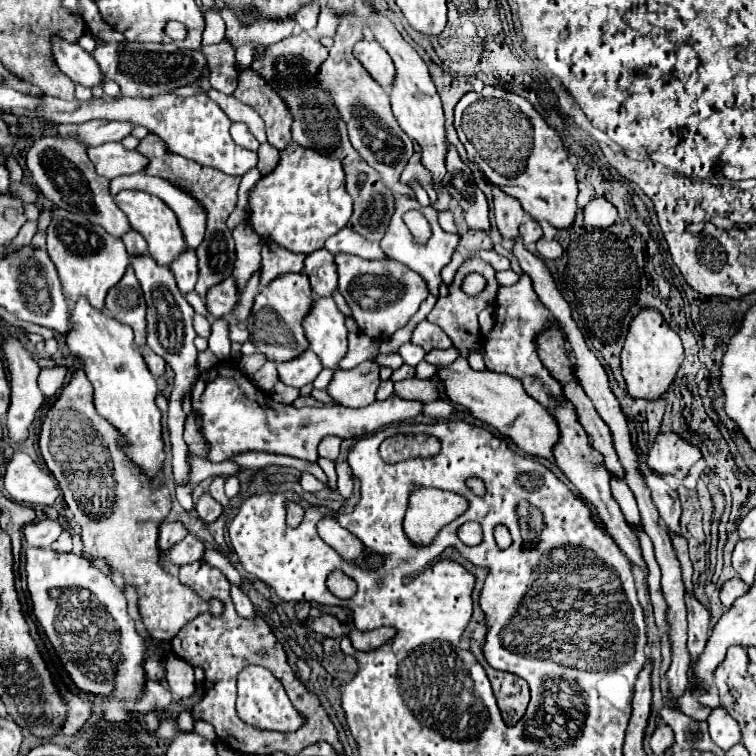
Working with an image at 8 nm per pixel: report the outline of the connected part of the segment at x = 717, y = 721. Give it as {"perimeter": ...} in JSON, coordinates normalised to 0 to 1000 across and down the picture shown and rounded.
{"perimeter":[[[944,938],[937,948],[937,959],[939,959],[939,975],[942,980],[955,988],[958,993],[968,991],[974,983],[981,980],[981,970],[979,970],[979,962],[976,956],[955,938]]]}

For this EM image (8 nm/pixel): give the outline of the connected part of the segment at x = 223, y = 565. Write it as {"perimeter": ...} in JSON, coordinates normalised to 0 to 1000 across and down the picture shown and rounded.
{"perimeter":[[[271,728],[269,741],[294,755],[304,771],[319,775],[319,763],[315,755],[291,730]]]}

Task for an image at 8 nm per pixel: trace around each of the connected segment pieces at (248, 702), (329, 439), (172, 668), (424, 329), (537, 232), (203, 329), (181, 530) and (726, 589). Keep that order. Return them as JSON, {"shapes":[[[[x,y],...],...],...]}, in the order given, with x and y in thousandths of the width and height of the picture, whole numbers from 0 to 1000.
{"shapes":[[[[328,880],[315,893],[315,927],[312,927],[315,948],[341,964],[357,964],[357,967],[389,967],[399,959],[399,951],[394,948],[394,940],[389,937],[381,919],[376,919],[373,903],[349,882]]],[[[431,575],[431,578],[423,583],[423,589],[421,589],[421,599],[423,599],[426,604],[434,604],[434,607],[439,607],[439,610],[442,610],[442,607],[447,604],[450,586],[452,586],[452,581],[450,581],[450,578]]],[[[230,864],[220,872],[220,903],[233,925],[251,922],[257,917],[257,885]]],[[[563,422],[556,425],[556,427],[548,433],[542,451],[545,451],[548,456],[556,456],[561,464],[569,464],[569,462],[574,462],[574,459],[579,459],[579,462],[593,462],[593,459],[598,459],[598,451],[593,448],[593,443],[587,443],[587,438],[585,438],[582,433],[571,430],[571,427],[563,425]]],[[[696,287],[693,295],[688,298],[688,311],[690,311],[693,321],[701,324],[701,321],[709,321],[717,313],[717,303],[714,303],[714,298],[706,290]]],[[[259,414],[259,417],[257,417],[257,438],[259,438],[265,446],[278,446],[278,422]]],[[[217,689],[214,697],[212,697],[212,710],[209,710],[209,721],[214,729],[222,729],[230,718],[235,718],[238,713],[243,713],[249,708],[249,700],[238,692],[238,689],[230,689],[230,692],[222,692]]],[[[971,763],[966,769],[960,769],[952,780],[952,795],[959,806],[964,806],[971,795],[984,787],[989,782],[991,775],[979,766],[979,763]]]]}

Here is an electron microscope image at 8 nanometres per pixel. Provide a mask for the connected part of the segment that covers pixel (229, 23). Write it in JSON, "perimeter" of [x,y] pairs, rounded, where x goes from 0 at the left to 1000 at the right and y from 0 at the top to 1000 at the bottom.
{"perimeter":[[[296,7],[294,25],[299,30],[299,49],[312,62],[312,86],[325,91],[336,81],[336,65],[341,60],[360,60],[386,46],[389,22],[381,25],[336,25],[331,33],[320,33],[312,22],[312,15],[304,7]]]}

